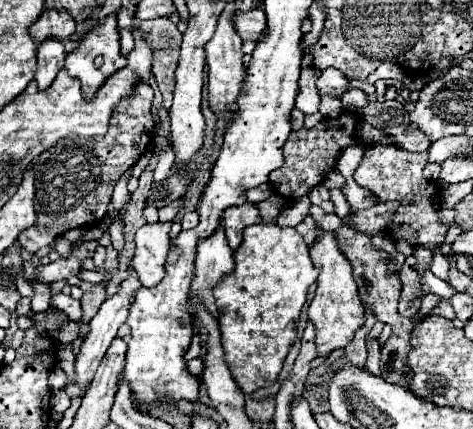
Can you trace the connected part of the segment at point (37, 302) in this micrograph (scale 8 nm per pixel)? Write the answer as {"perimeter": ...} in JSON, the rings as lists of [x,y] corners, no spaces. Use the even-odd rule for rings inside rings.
{"perimeter":[[[32,284],[32,288],[34,288],[34,296],[32,296],[32,314],[38,314],[38,312],[44,312],[44,310],[48,310],[48,306],[50,306],[50,286],[48,284]]]}

